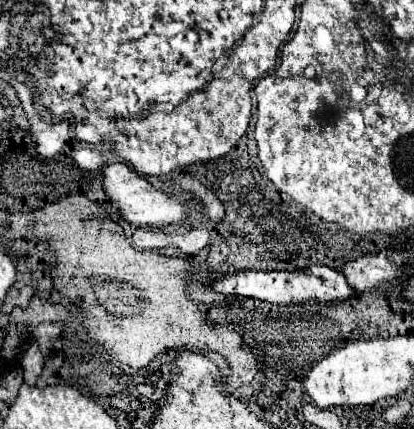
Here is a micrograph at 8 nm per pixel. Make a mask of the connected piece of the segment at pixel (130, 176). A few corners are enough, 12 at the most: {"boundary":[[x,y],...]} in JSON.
{"boundary":[[128,167],[102,169],[102,189],[136,227],[182,225],[186,207]]}

